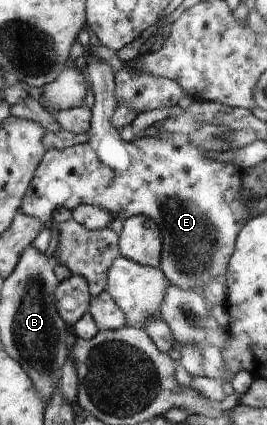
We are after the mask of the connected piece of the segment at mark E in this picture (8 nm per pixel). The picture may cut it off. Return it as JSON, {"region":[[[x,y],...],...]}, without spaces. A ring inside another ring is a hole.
{"region":[[[92,54],[84,74],[95,97],[91,108],[91,126],[87,131],[88,141],[66,149],[50,148],[45,151],[22,198],[20,212],[37,217],[44,225],[48,225],[51,213],[57,207],[72,211],[82,204],[105,209],[112,217],[122,220],[138,214],[145,215],[160,226],[163,241],[160,268],[170,285],[202,292],[218,277],[223,280],[238,232],[251,219],[241,195],[243,170],[213,158],[208,153],[210,150],[191,142],[186,134],[163,133],[125,142],[111,122],[119,104],[115,98],[116,74],[108,63]]]}

